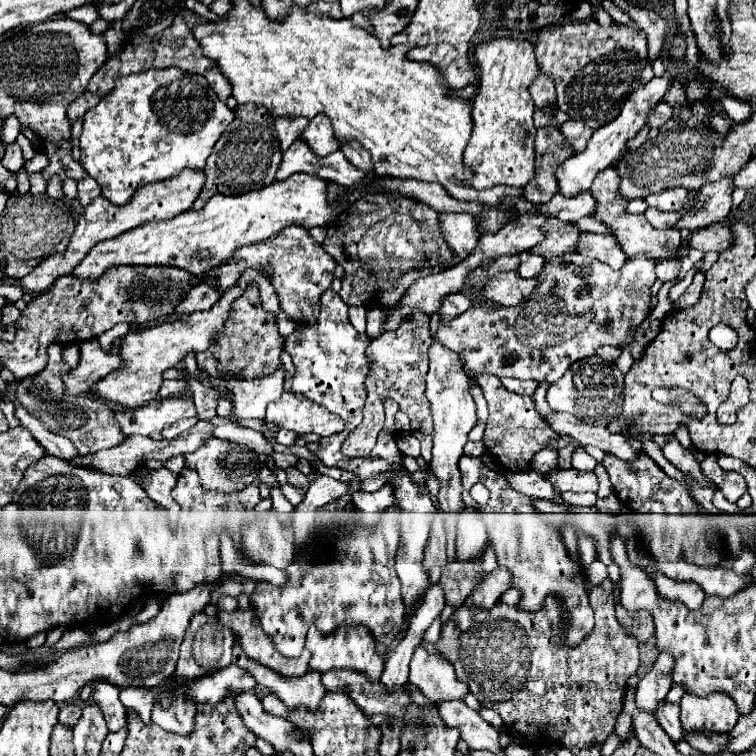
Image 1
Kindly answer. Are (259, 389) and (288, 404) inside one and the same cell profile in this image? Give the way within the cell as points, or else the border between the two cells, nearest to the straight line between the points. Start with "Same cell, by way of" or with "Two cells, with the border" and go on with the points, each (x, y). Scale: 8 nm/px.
Two cells, with the border (262, 420), (264, 419), (264, 414), (266, 413), (267, 407), (272, 402), (279, 401), (281, 395), (283, 394), (284, 368), (282, 368)

